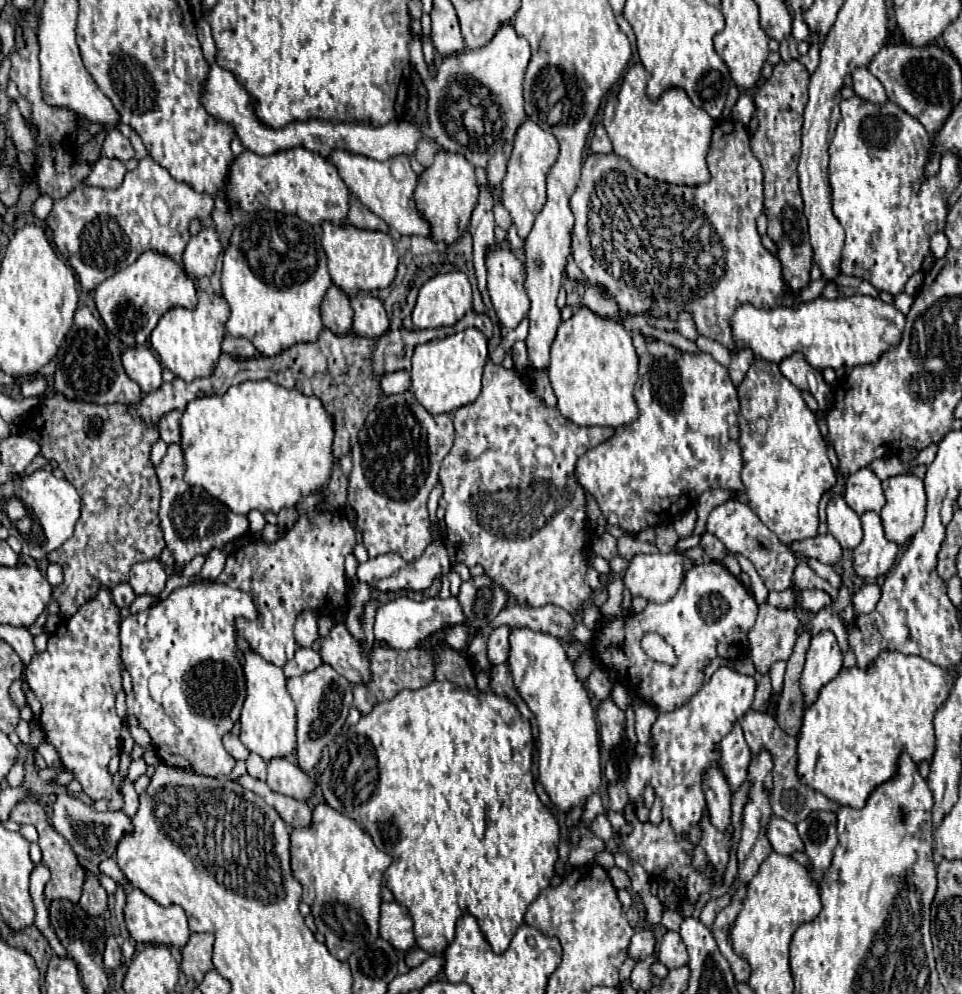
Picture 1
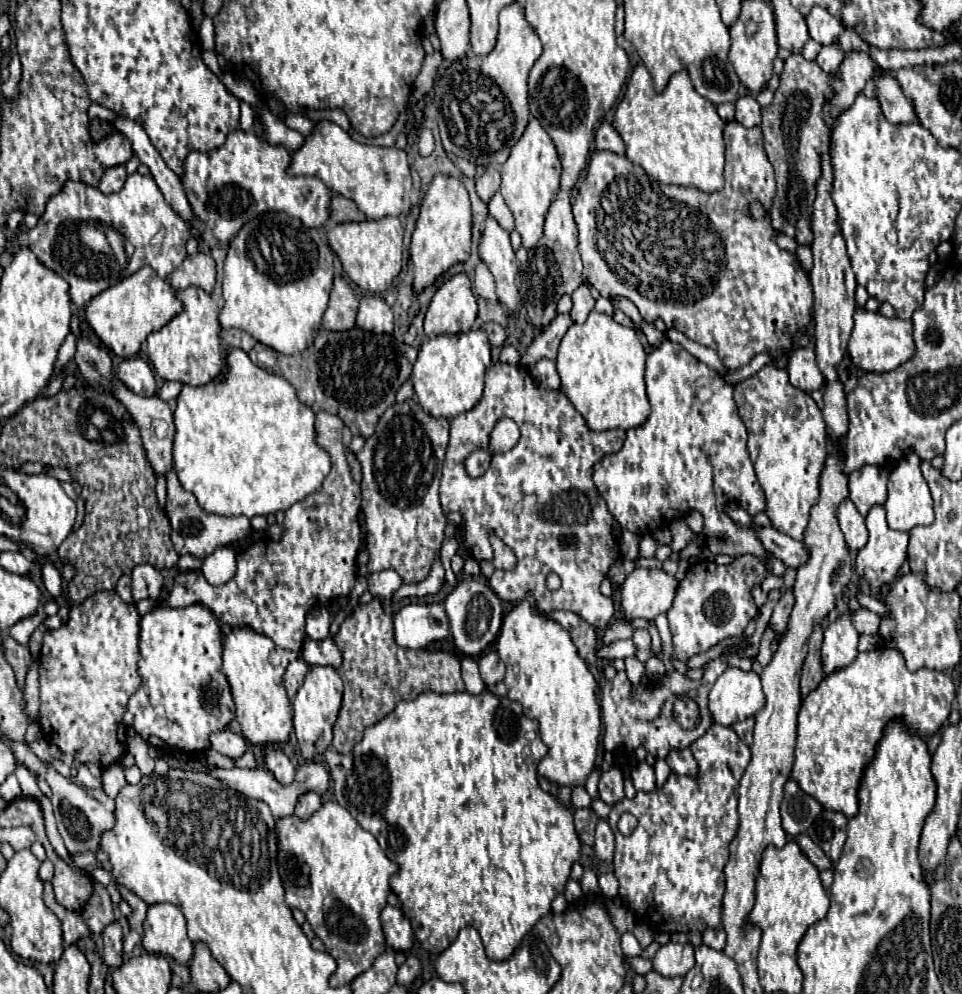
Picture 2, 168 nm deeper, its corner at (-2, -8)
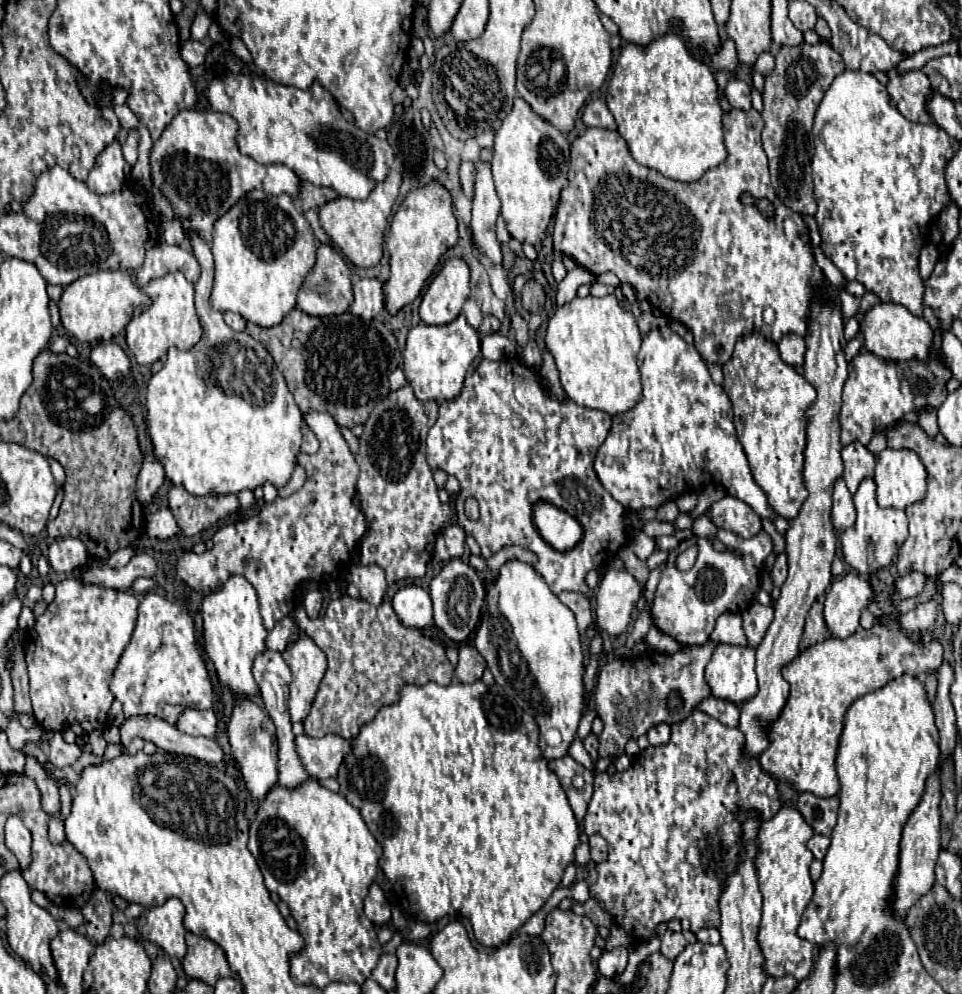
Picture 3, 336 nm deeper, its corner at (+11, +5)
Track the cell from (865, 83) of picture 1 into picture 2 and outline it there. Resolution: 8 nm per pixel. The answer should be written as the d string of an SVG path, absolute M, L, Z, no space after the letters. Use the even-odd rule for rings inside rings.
M879 75L875 79L877 83L877 99L881 103L883 115L887 115L887 119L891 123L915 123L917 115L913 109L911 99L903 93L901 85L897 79L893 79L891 75Z

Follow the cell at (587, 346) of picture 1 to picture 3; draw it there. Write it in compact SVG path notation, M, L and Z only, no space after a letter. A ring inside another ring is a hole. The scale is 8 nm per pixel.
M616 296L574 298L560 306L548 320L544 340L556 360L562 388L572 402L616 416L630 410L640 400L642 386L636 354L642 335L636 318L624 312Z

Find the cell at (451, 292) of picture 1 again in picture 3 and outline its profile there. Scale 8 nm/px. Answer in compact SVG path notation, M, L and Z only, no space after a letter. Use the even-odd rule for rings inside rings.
M450 258L442 270L430 282L422 304L420 318L426 324L450 324L462 310L464 300L470 294L470 272L462 258Z

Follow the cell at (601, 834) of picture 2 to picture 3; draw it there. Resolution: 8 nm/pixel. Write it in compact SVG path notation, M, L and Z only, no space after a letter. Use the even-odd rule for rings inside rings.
M592 834L588 844L590 844L590 856L594 862L602 862L608 856L608 844L600 834Z

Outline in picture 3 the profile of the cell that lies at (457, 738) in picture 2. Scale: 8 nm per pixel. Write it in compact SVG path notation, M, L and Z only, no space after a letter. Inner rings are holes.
M476 680L472 684L452 682L448 686L440 686L438 682L428 682L424 686L406 684L400 692L400 700L396 704L382 706L376 712L374 720L362 726L360 734L352 740L352 750L350 754L346 754L336 776L340 784L340 794L360 810L376 842L384 848L384 854L380 858L380 868L384 870L386 878L392 882L394 890L402 896L402 902L406 906L404 910L412 920L416 922L424 920L426 924L432 924L456 912L470 920L474 936L482 946L500 946L504 940L508 940L508 936L514 930L518 930L532 914L536 914L544 906L548 896L558 888L564 868L574 860L574 848L580 844L578 824L556 774L548 768L548 762L538 752L536 720L532 720L532 724L534 728L528 726L526 714L520 706L516 706L516 702L512 712L512 700L498 684L486 686L482 680Z

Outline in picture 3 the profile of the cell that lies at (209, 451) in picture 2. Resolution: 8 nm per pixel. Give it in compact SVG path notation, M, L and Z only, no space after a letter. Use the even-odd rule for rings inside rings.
M186 230L186 238L200 264L200 278L196 282L196 312L204 330L202 340L190 350L168 350L168 358L160 372L148 382L146 394L146 424L154 444L154 452L162 462L166 476L174 484L182 484L194 496L222 496L238 494L242 490L256 490L270 482L278 490L284 488L298 464L302 444L302 412L296 406L284 376L276 368L266 348L246 332L232 332L222 318L222 312L210 308L210 290L214 284L214 262L210 244L196 232Z

